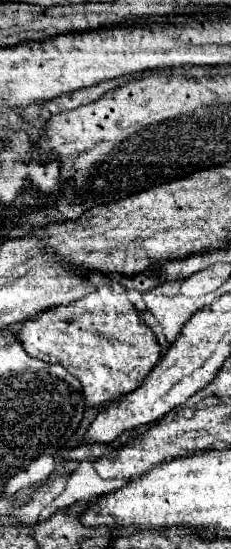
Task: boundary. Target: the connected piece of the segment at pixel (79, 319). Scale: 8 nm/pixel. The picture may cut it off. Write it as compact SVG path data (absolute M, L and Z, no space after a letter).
M88 273L92 291L68 305L56 305L18 325L16 339L30 357L64 365L84 389L88 405L102 405L134 391L160 359L160 345L140 321L126 287L104 273Z

